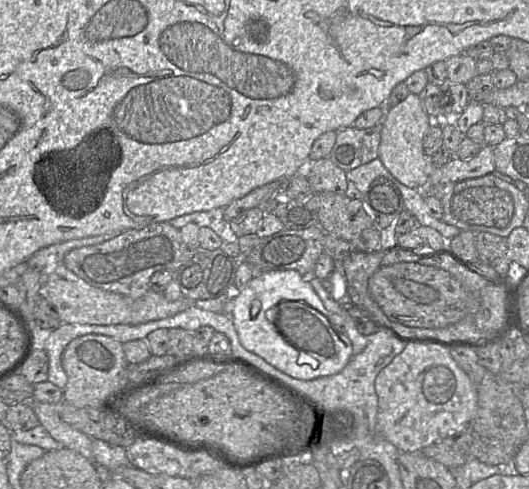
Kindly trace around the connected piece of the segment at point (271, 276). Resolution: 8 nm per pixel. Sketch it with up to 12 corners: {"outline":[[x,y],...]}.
{"outline":[[263,271],[232,293],[242,346],[300,380],[352,343],[307,277]]}

